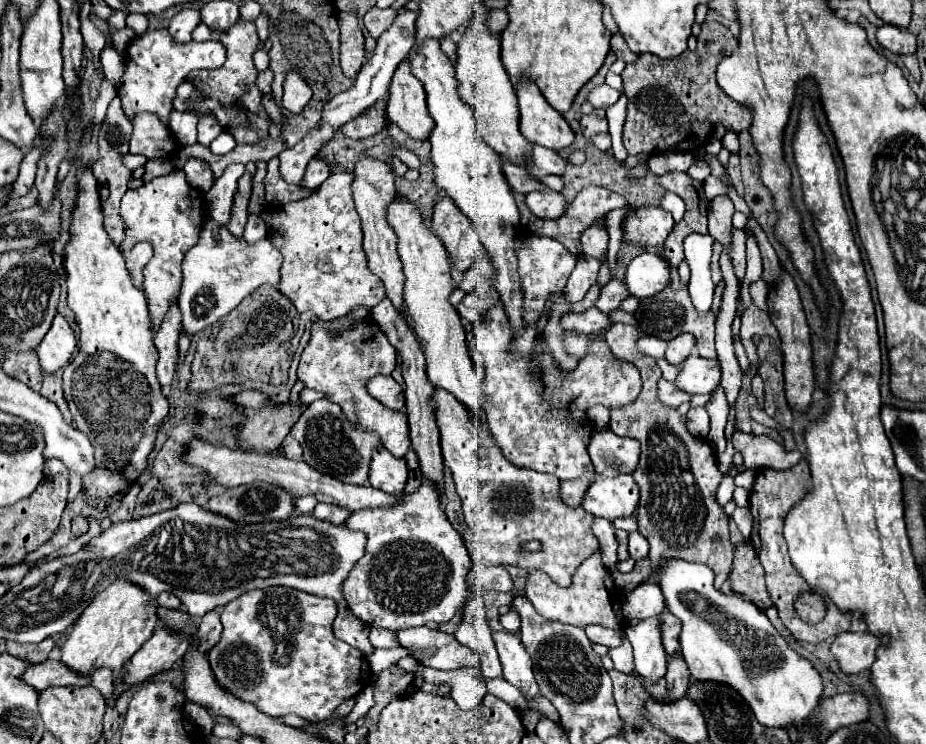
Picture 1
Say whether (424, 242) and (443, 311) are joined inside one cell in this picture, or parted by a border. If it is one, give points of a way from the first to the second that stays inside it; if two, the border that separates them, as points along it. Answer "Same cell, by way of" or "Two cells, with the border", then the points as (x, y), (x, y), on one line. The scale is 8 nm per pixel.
Same cell, by way of (433, 249)

